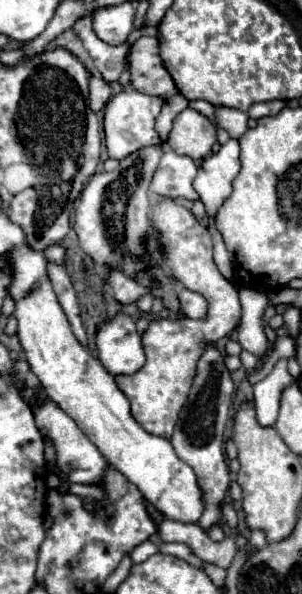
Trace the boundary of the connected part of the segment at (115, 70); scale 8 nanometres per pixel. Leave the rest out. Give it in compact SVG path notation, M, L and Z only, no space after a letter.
M84 17L84 19L76 21L74 29L76 29L78 37L82 39L86 51L90 53L96 69L102 73L102 77L108 83L118 81L118 77L124 69L124 59L126 59L126 53L128 53L128 45L114 47L114 45L108 45L108 43L100 41L96 37L96 33L92 31L92 17Z

